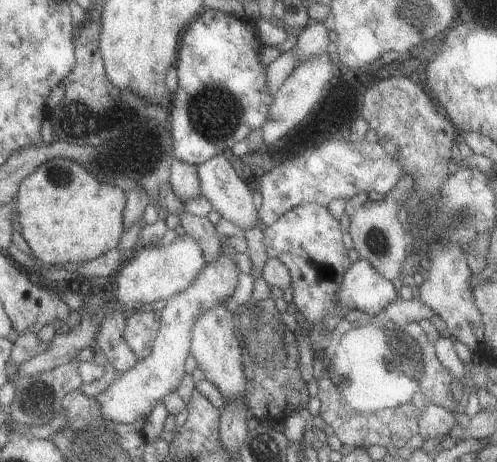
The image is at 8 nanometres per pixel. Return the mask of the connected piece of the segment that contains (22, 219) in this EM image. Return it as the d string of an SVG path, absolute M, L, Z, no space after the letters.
M53 158L44 162L22 182L15 198L21 235L38 262L80 264L119 246L124 230L126 193L104 184L78 162Z

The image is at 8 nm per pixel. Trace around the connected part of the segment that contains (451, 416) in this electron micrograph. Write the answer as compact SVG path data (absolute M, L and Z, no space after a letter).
M434 404L425 406L418 418L421 437L424 440L430 438L437 440L446 437L453 426L459 425L456 416L455 412L450 412L441 406Z

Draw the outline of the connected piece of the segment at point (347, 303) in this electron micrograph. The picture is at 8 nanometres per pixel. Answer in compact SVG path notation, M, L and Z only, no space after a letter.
M358 259L344 273L336 294L338 314L342 314L342 310L359 310L376 316L399 296L392 282L378 274L368 260Z

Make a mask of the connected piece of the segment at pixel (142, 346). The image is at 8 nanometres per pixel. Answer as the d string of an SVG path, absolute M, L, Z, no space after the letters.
M135 311L127 314L124 340L132 348L138 358L146 358L152 350L152 345L161 322L157 311Z

